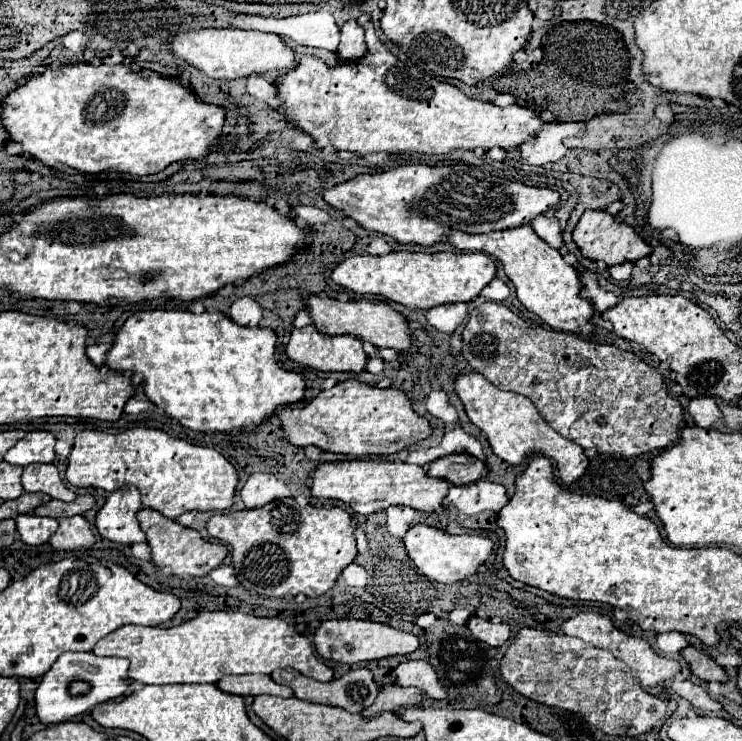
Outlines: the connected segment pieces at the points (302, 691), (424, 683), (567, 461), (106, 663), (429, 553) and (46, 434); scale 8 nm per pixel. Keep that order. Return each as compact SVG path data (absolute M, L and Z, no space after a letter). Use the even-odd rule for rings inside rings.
M366 667L348 671L340 679L332 679L328 683L320 683L316 679L308 679L306 675L300 675L298 671L292 671L292 669L276 669L272 673L272 679L276 683L280 683L280 685L288 685L294 691L294 697L298 697L298 699L306 699L306 701L322 703L322 705L336 705L336 707L342 707L342 709L346 709L350 713L362 713L364 707L374 703L376 693L378 693L378 687L376 687L376 683L372 679L372 673Z
M404 661L396 667L396 683L402 687L418 687L432 699L444 699L446 689L440 685L436 671L428 661Z
M480 373L460 375L456 379L454 389L456 389L460 401L464 403L468 419L486 435L486 439L490 441L492 451L500 459L504 459L506 463L522 465L532 455L544 455L556 465L558 477L564 485L576 483L586 473L588 457L584 455L584 449L580 445L576 445L574 441L564 439L560 433L556 433L542 419L542 415L536 411L536 407L528 399L524 399L522 395L512 393L512 391L508 393L508 391L496 389L496 385L492 385Z
M64 653L54 667L42 677L36 689L36 715L44 725L68 721L90 711L98 703L122 697L132 679L128 677L128 659L96 657L94 653Z
M414 525L408 529L404 537L404 547L414 565L430 579L438 583L456 583L474 573L478 573L480 565L488 561L494 549L494 541L482 535L450 535L438 531L428 525Z
M28 431L4 457L4 461L12 465L26 467L30 463L52 463L56 437L50 431Z

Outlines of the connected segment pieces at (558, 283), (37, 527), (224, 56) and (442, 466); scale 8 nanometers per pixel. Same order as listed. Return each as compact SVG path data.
M530 225L506 229L506 231L490 231L484 235L468 235L462 231L452 231L448 235L448 241L462 251L482 251L498 259L508 279L514 283L520 303L528 311L536 313L552 329L582 335L582 337L594 333L594 325L590 319L596 309L590 301L580 297L582 281L576 267L568 265L562 253L550 247L544 239L540 239Z
M24 513L24 515L16 517L16 525L18 525L20 539L26 545L42 545L56 531L58 521L52 517L38 517L32 513Z
M200 29L180 33L170 39L172 55L184 59L212 79L242 79L270 71L290 71L296 67L294 51L276 33L242 29Z
M462 453L462 455L446 455L436 459L434 463L430 463L428 475L446 479L448 483L454 483L454 485L468 485L478 481L484 469L486 465L480 459L468 453Z

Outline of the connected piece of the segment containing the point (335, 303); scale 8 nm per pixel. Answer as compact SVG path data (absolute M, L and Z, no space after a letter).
M312 295L306 299L308 311L314 319L314 327L320 329L326 335L340 335L340 333L348 333L354 335L362 341L370 341L376 347L390 347L396 351L406 351L412 345L410 339L410 327L408 321L402 313L398 313L396 309L392 309L386 301L376 301L376 299L360 299L360 301L338 301L338 299L330 299L330 297L320 297L320 295Z

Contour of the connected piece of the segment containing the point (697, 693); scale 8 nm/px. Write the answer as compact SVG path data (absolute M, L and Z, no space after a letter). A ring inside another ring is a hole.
M674 681L672 683L672 689L684 697L686 701L690 701L696 709L704 709L704 711L720 711L722 709L722 703L712 699L700 685L692 683L692 681Z

